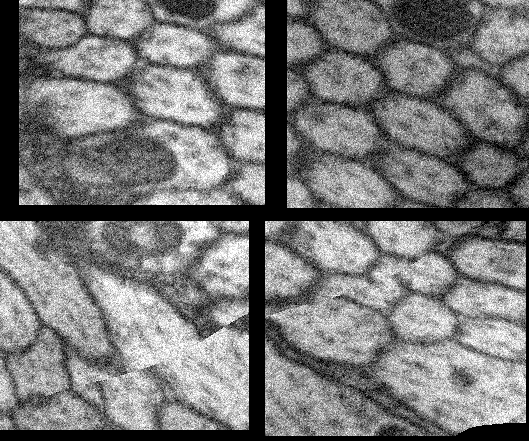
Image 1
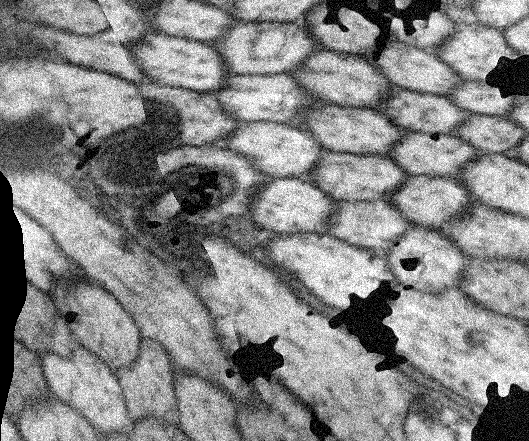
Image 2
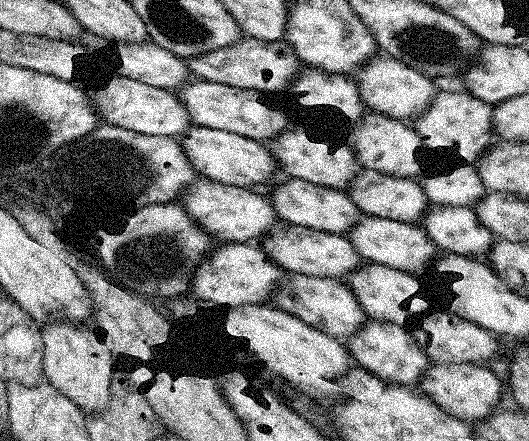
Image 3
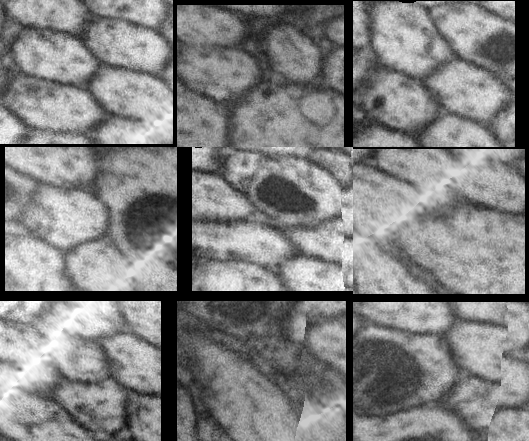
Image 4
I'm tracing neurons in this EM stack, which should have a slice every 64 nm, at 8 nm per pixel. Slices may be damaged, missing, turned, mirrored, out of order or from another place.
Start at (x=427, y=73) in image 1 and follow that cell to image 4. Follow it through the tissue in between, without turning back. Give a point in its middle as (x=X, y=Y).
(x=459, y=86)

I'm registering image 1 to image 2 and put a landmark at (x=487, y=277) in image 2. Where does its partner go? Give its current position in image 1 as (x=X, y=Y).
(x=471, y=328)

